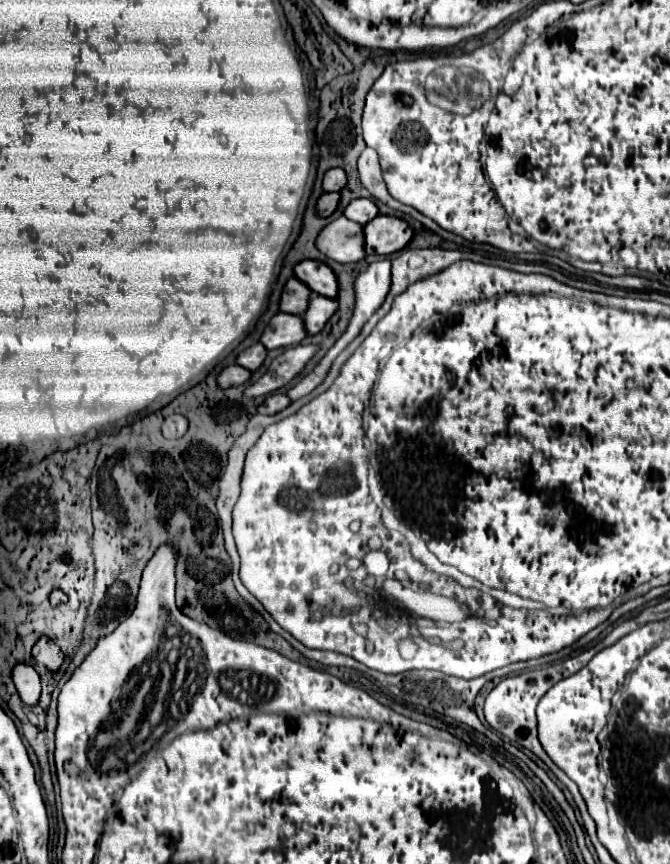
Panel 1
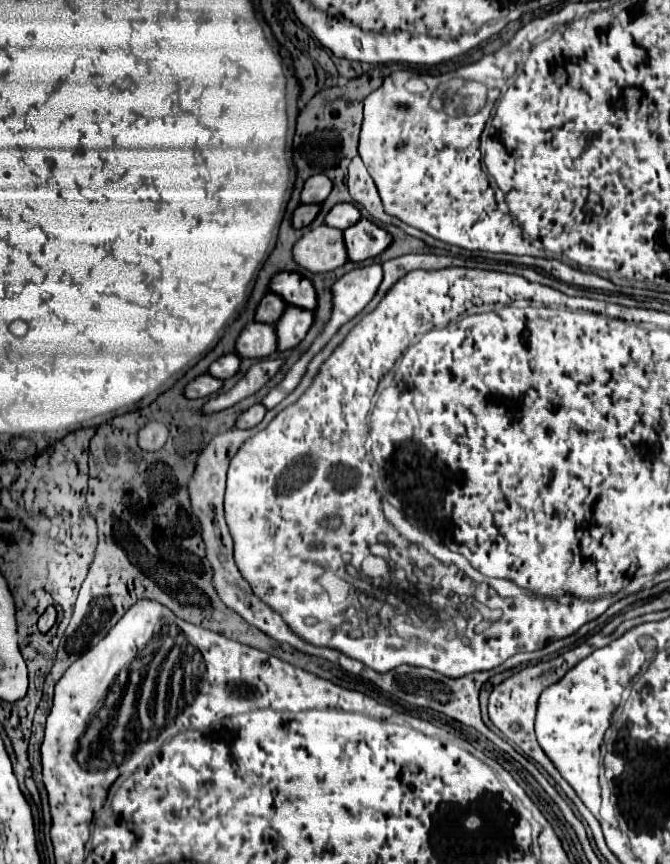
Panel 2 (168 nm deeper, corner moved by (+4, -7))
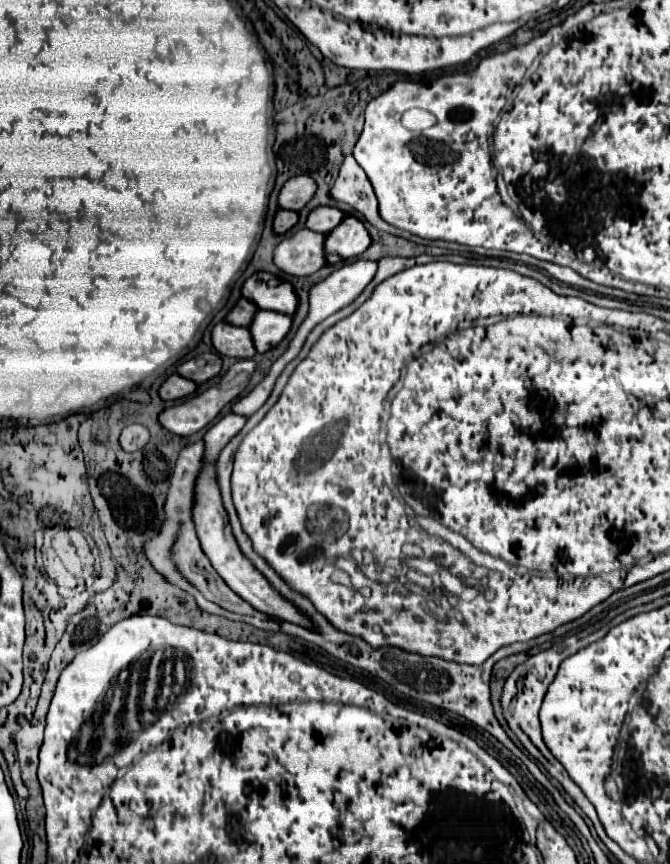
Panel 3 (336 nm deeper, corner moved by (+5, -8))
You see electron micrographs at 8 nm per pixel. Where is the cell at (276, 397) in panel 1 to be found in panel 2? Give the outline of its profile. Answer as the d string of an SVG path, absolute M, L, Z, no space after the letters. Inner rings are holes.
M254 404L252 408L248 408L244 414L238 416L238 422L236 422L236 428L252 428L256 424L262 422L264 414L266 414L266 406L264 404Z

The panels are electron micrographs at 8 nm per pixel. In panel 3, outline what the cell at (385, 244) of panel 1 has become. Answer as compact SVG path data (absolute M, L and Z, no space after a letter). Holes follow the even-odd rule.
M345 215L343 221L325 235L327 263L335 265L365 253L371 245L371 237L357 217Z

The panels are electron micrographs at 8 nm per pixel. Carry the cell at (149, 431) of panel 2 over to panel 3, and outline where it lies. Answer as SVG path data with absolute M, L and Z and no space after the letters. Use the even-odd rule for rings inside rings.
M127 425L119 435L119 445L125 451L139 451L147 445L147 441L149 441L149 431L143 429L141 425Z

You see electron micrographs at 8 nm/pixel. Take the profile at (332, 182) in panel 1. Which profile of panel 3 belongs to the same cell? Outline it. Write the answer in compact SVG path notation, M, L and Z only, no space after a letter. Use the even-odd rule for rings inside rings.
M297 175L291 177L279 191L277 205L281 209L291 209L291 211L301 211L305 203L315 195L315 181L307 175Z

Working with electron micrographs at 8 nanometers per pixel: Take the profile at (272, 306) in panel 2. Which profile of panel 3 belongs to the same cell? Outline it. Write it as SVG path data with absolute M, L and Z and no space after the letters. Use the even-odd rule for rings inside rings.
M239 299L239 301L235 303L235 307L227 313L225 321L227 321L229 325L247 327L247 325L251 323L251 319L253 319L255 313L257 313L257 307L255 307L251 301L247 301L247 299Z

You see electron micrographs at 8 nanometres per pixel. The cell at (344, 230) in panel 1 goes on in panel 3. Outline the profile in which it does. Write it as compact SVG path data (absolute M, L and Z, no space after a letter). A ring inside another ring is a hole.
M299 229L285 237L273 251L273 263L287 275L307 277L325 265L325 235Z

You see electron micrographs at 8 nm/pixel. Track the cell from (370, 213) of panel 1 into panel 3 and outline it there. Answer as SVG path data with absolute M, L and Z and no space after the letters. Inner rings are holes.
M321 205L321 207L315 207L309 215L307 215L307 221L305 221L305 229L311 229L311 231L317 231L317 233L327 233L331 229L335 229L341 221L343 221L343 213L337 209L337 207L327 207L327 205Z

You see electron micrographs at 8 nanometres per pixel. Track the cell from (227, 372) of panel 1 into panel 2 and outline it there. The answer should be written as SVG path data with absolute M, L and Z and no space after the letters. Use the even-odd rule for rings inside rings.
M204 374L204 376L198 376L194 382L190 382L184 392L188 398L196 400L196 398L206 398L206 396L216 394L222 386L224 386L224 380L214 378L210 374Z

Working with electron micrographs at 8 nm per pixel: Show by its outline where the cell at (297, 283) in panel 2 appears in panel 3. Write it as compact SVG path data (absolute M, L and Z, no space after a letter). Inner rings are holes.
M259 271L253 273L241 287L241 295L255 303L259 309L293 315L297 309L297 295L287 281Z

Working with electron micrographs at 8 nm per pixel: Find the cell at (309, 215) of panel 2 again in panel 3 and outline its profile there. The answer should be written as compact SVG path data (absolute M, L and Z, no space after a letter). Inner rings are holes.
M279 209L273 217L273 233L275 235L285 235L295 223L297 223L297 213L295 211Z

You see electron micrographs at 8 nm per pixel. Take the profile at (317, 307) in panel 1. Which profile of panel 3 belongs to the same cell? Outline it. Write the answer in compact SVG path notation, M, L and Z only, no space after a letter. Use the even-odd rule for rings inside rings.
M257 311L249 325L257 353L265 353L275 347L291 329L291 317L279 315L275 311Z

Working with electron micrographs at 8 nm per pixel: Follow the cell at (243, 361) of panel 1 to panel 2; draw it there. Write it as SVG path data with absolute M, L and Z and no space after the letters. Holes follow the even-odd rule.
M226 354L226 356L218 358L218 360L208 368L208 374L226 380L226 378L232 378L238 370L240 370L240 356L238 356L238 354Z

